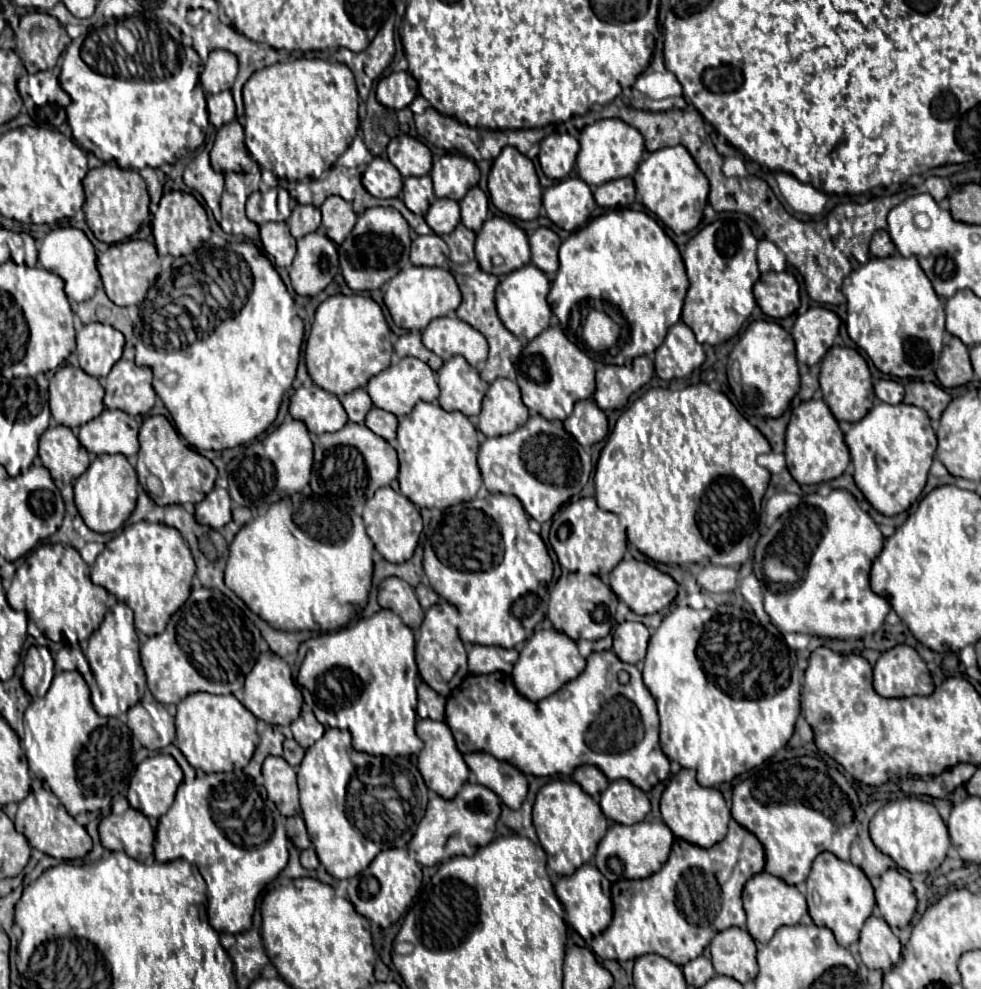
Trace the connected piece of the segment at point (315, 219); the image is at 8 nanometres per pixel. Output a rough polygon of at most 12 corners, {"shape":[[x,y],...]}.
{"shape":[[295,204],[287,220],[293,238],[321,224],[321,210]]}

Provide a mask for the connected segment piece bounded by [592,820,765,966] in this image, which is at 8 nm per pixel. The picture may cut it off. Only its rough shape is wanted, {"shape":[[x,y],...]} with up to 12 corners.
{"shape":[[729,822],[709,850],[675,840],[643,880],[611,888],[592,951],[619,962],[703,954],[745,928],[763,872],[755,834]]}

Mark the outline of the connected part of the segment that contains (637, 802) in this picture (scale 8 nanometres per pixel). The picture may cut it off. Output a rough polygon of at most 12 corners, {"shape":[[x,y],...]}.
{"shape":[[615,780],[601,794],[603,814],[619,824],[641,822],[649,798]]}

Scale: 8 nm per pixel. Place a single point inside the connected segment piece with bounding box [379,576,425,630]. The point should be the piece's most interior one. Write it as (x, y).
(395, 594)

